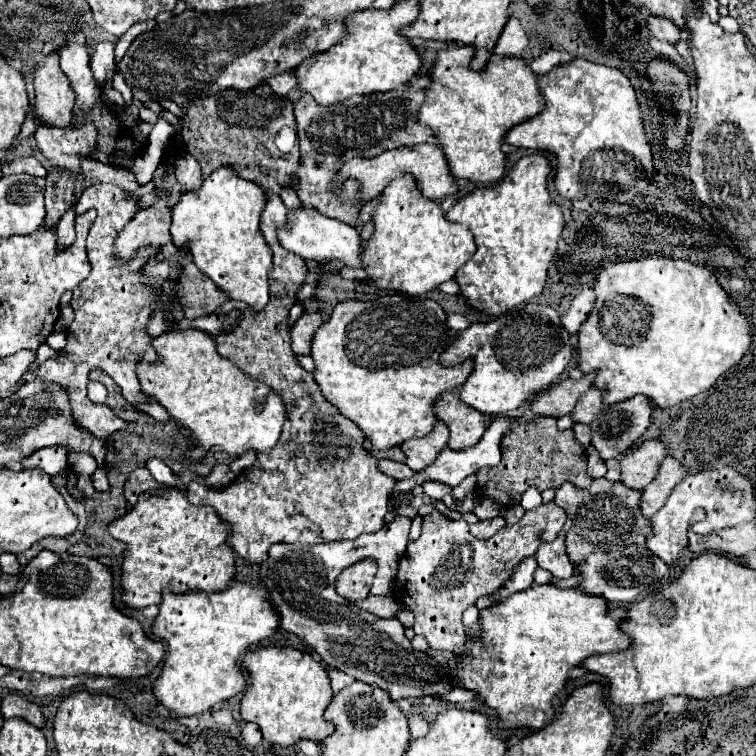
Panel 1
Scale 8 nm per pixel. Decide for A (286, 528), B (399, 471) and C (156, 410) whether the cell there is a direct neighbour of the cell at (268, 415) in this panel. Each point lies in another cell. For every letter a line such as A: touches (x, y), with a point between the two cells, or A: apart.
A: touches (261, 382)
B: apart
C: touches (165, 408)

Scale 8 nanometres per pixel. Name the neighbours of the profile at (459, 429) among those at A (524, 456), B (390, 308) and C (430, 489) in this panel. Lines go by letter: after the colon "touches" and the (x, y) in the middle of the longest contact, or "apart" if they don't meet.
A: apart
B: touches (436, 402)
C: apart

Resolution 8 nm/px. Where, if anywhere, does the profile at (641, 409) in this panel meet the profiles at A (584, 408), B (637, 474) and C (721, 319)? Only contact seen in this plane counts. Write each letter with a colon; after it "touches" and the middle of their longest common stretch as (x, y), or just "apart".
A: touches (597, 413)
B: touches (629, 450)
C: touches (632, 397)

